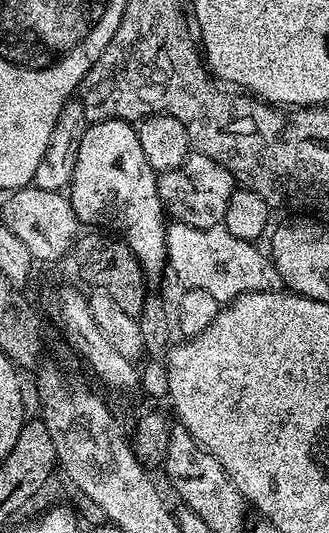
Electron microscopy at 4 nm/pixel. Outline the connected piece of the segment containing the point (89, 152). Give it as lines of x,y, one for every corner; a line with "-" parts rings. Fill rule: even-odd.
99,120
90,123
86,133
83,134
82,144
79,146
79,152
77,160
75,162
74,174
72,180
67,187
67,195
69,197
69,205
75,210
78,221
82,225
91,224
87,226
93,226
96,220
118,220
121,223
121,228
125,231
123,240
126,242
133,251
135,258
138,260
138,264
141,267
144,275
151,278
151,276
157,276
162,271
163,273
167,268
167,257
165,254
165,230
167,227
167,213
164,208
161,207
161,199
157,193
157,177
158,173
154,172
152,166
147,162
147,158
143,158
143,146
139,146
139,138
137,137
137,129
128,120

